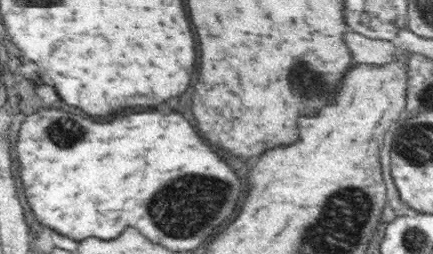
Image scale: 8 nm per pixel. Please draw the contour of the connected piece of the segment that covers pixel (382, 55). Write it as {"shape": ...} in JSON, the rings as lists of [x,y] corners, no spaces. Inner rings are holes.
{"shape":[[[347,30],[345,42],[349,42],[352,60],[355,63],[383,64],[397,56],[398,47],[395,42],[373,40],[362,34]]]}

